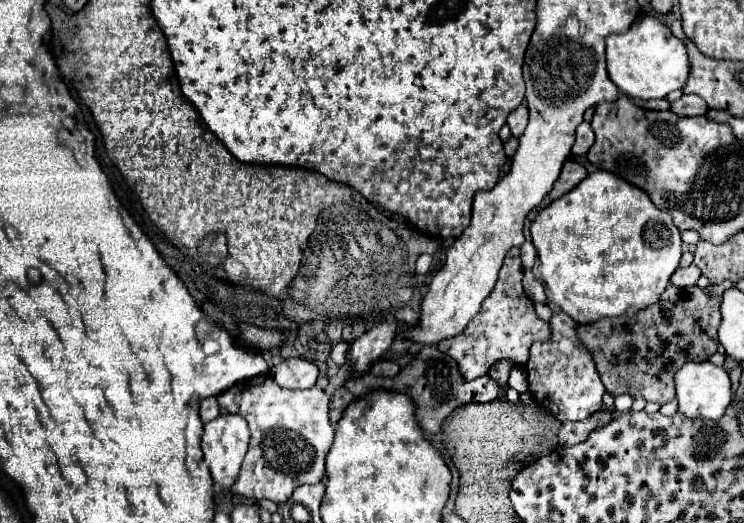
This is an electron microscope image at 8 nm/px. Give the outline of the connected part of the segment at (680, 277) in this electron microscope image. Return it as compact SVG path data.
M689 265L689 267L679 267L675 273L673 273L673 279L671 283L677 285L677 287L689 287L689 285L695 285L697 279L699 279L701 271L697 265Z

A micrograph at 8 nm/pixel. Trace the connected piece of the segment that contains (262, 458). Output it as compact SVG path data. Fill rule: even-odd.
M259 375L223 391L217 401L221 409L245 417L251 431L249 451L231 487L233 493L253 501L271 499L285 503L295 487L323 479L325 455L333 443L333 427L329 423L329 397L321 389L291 391L279 387L271 375Z

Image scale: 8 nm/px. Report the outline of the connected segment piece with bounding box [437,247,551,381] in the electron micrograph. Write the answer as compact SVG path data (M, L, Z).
M511 247L499 271L497 285L489 293L489 297L481 303L479 313L469 321L469 325L463 329L461 335L445 339L437 345L439 351L445 351L445 355L457 361L465 381L473 381L477 377L487 375L489 369L503 359L509 359L517 365L525 365L529 359L529 347L535 341L547 341L551 337L549 323L541 321L535 315L533 303L525 295L521 279L523 279L523 265L519 257L519 247Z

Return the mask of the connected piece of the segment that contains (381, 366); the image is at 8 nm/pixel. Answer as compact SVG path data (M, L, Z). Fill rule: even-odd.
M377 361L375 365L373 365L373 369L371 369L375 375L383 375L383 377L395 377L399 371L401 371L401 367L395 363L395 361Z

